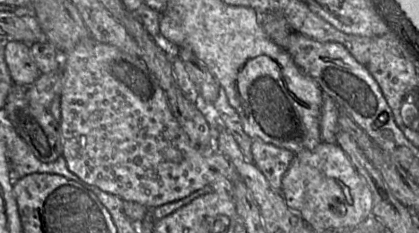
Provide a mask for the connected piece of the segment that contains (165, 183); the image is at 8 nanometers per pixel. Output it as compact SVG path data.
M89 36L80 41L70 52L61 54L61 58L63 87L60 94L60 129L62 135L63 157L66 160L68 170L78 176L84 183L96 186L104 192L116 195L123 201L137 202L149 209L153 209L183 199L193 192L198 191L205 186L209 186L215 179L228 179L232 183L241 179L229 160L215 149L214 141L212 142L212 149L198 149L191 143L189 137L173 116L163 89L160 87L156 77L149 70L141 57L129 55L115 46L100 43Z

